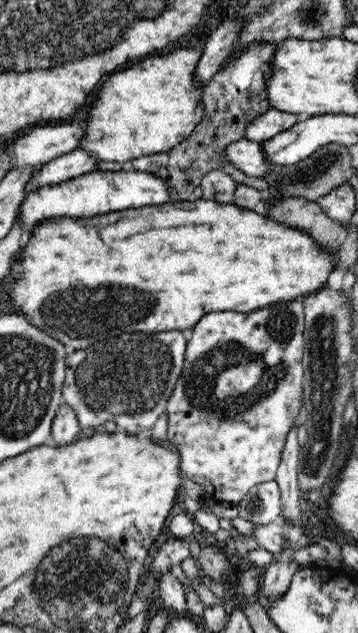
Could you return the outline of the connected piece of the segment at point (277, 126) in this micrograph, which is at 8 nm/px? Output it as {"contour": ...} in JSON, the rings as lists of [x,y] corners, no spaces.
{"contour":[[[272,108],[245,126],[244,139],[253,142],[265,142],[273,136],[293,128],[303,118],[298,114],[286,113]]]}

